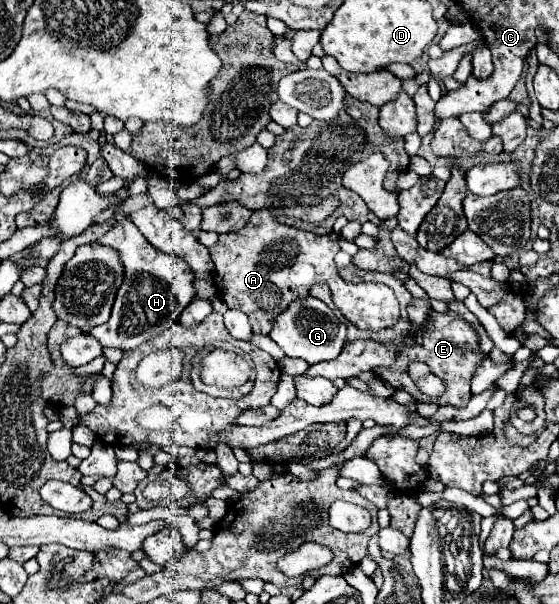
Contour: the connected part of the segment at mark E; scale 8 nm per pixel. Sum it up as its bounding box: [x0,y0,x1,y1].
[374,311,484,407]

